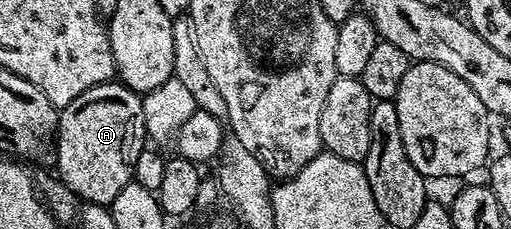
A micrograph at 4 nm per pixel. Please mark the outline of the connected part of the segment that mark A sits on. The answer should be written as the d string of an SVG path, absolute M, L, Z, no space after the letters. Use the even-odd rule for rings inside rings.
M122 82L98 84L85 90L81 98L73 98L73 102L66 104L59 112L57 158L54 167L59 179L65 182L65 186L69 186L69 190L73 190L73 194L79 197L80 201L110 206L113 198L117 198L117 194L121 194L121 190L125 190L125 186L134 181L137 154L145 151L143 140L147 139L143 96Z

